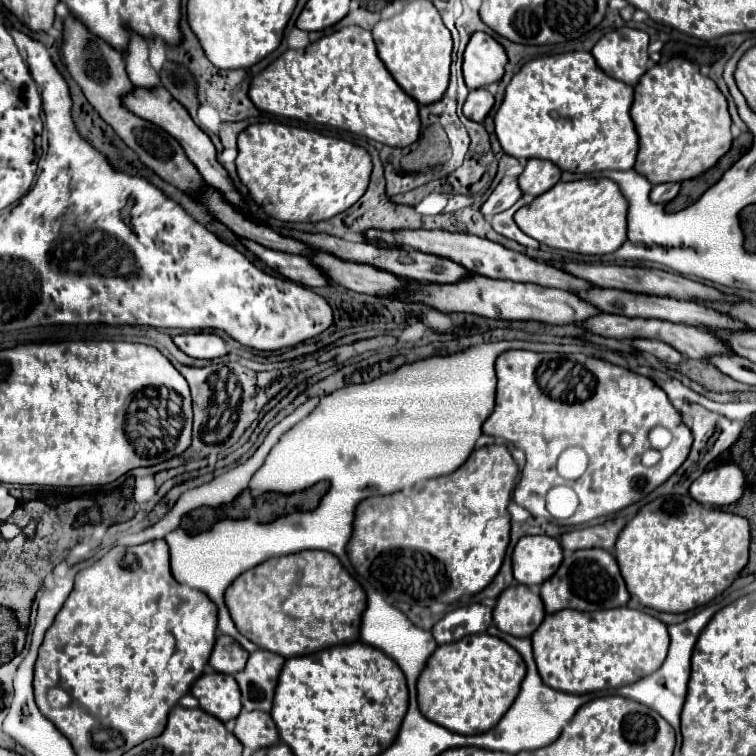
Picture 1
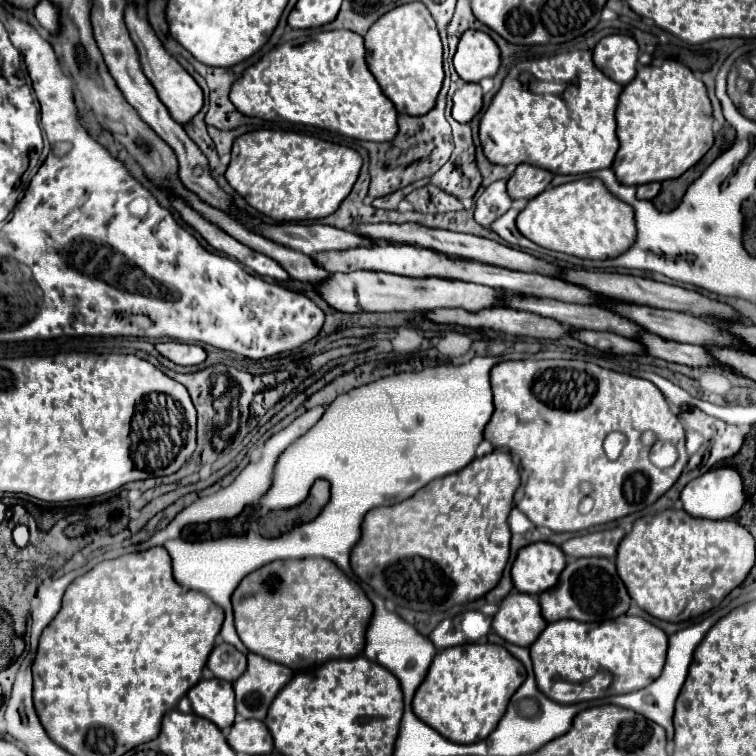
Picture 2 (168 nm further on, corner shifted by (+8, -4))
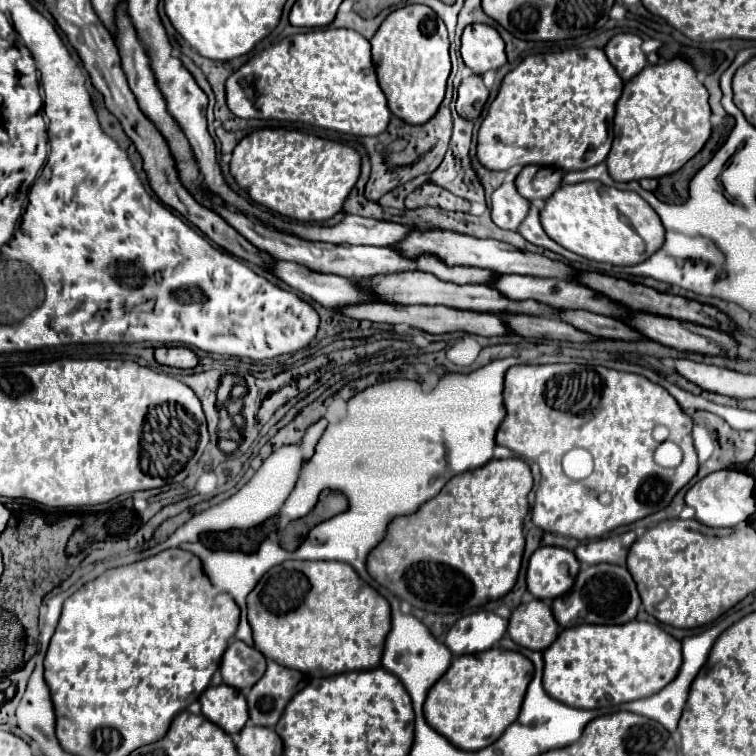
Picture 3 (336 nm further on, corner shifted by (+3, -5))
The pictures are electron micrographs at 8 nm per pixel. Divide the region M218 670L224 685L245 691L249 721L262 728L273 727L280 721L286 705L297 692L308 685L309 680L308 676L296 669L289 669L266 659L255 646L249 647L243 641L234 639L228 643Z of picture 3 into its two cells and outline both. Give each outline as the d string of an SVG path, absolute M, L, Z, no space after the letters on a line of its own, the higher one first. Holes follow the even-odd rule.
M231 640L218 667L223 684L242 691L250 690L265 673L267 660L255 646Z
M267 660L263 676L245 691L249 721L262 728L273 727L293 696L308 685L308 680L308 676L296 669Z

